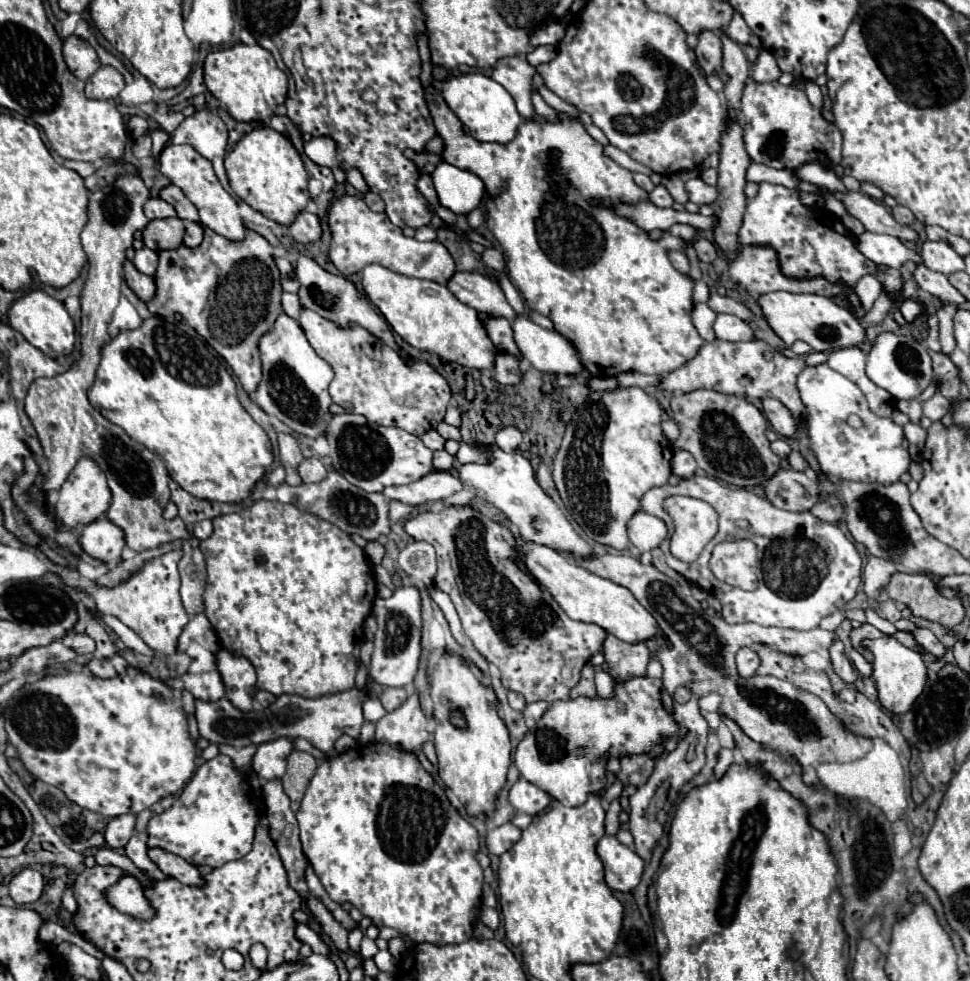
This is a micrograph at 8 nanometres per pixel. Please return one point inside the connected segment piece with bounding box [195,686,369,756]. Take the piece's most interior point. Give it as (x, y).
(321, 720)

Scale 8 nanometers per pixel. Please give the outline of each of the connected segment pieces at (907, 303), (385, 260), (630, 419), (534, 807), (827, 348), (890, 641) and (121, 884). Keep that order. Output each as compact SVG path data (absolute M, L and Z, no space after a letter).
M903 300L901 302L901 314L903 314L903 318L907 322L913 322L921 312L923 312L923 306L921 304L917 304L913 300Z
M345 194L333 200L329 210L329 228L331 228L329 258L343 276L351 276L367 264L379 264L403 276L427 278L445 284L445 278L449 278L449 274L455 272L455 262L443 244L407 238L401 232L401 228L389 222L385 212L369 210L361 196Z
M637 386L591 392L565 430L553 462L553 482L565 508L589 538L625 550L629 546L625 524L649 488L667 484L671 458L673 446L661 430L661 406L651 394Z
M519 778L509 790L509 802L517 812L525 812L529 816L539 814L551 804L551 796L545 794L541 788L533 786L531 782Z
M767 292L757 298L767 324L787 344L803 340L817 352L833 352L837 348L857 346L865 338L861 322L845 308L837 306L831 298L819 294L791 294L791 292Z
M891 636L869 640L865 642L865 646L873 652L873 678L877 682L879 702L893 714L903 714L905 710L909 710L909 706L913 706L913 702L917 700L927 682L927 668L921 654L915 652L913 648L903 646Z
M125 874L115 884L111 884L105 890L105 900L121 914L127 914L141 922L147 922L155 916L155 908L145 896L141 882L131 874Z

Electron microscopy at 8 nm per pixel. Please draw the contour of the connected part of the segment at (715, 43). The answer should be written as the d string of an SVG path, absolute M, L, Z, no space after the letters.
M703 30L699 34L699 42L695 48L697 62L705 70L705 74L713 74L717 68L721 68L721 40L717 32Z

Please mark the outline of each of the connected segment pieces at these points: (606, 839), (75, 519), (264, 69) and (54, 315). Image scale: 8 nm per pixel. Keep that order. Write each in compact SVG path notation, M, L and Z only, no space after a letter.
M603 836L597 844L597 854L605 868L605 882L611 890L633 890L643 874L645 862L627 846L617 842L615 836Z
M81 458L81 462L77 462L77 466L71 470L69 478L65 480L65 484L59 490L55 512L57 512L59 522L67 530L75 530L81 524L91 524L91 522L99 520L107 512L109 502L111 502L111 490L107 486L105 474L101 474L101 468L91 458Z
M237 42L223 50L213 50L203 62L203 78L209 92L227 106L229 114L239 122L263 122L275 114L275 108L287 98L287 74L277 68L269 50L259 44L247 46Z
M31 290L29 294L17 298L11 304L11 308L7 312L7 318L9 318L9 324L27 338L27 342L31 342L35 348L43 350L45 354L49 354L53 358L59 356L59 354L69 354L73 350L73 344L75 344L73 318L65 310L63 302L51 298L43 290Z

